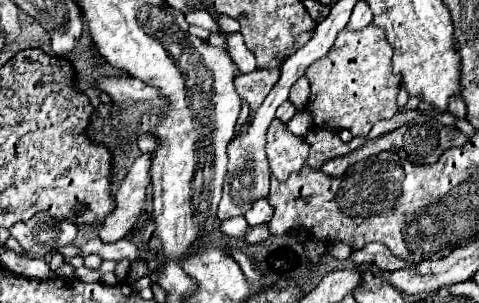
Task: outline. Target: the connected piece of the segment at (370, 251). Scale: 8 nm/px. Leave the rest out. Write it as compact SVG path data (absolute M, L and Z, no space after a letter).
M367 244L363 250L357 250L353 252L351 256L353 262L359 262L359 264L375 264L381 272L393 272L395 268L407 268L407 260L401 260L397 256L393 256L387 246L383 244Z

